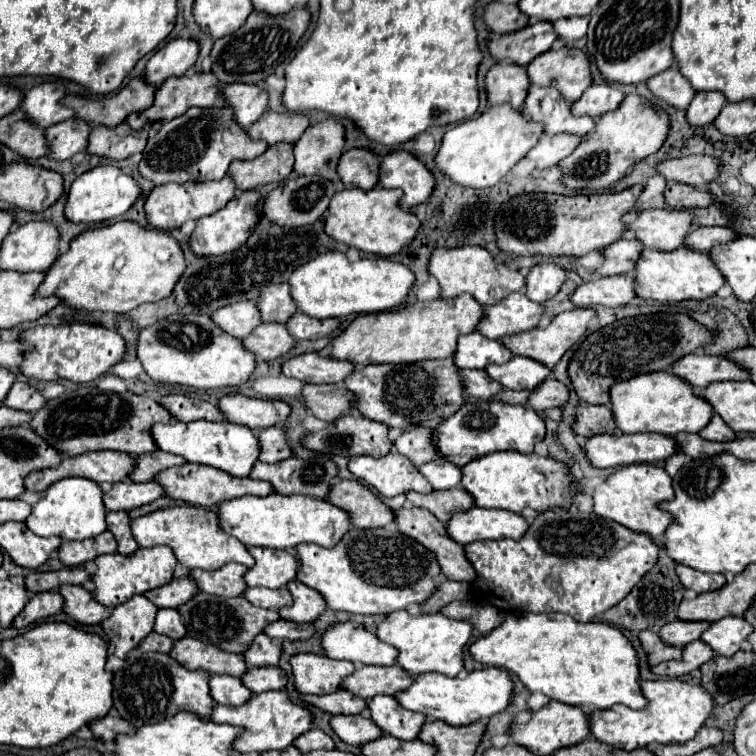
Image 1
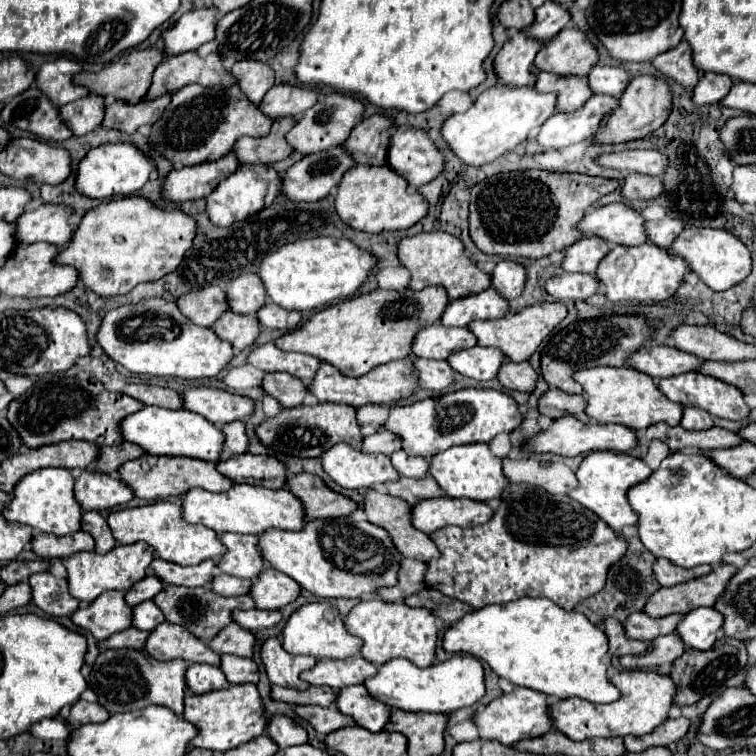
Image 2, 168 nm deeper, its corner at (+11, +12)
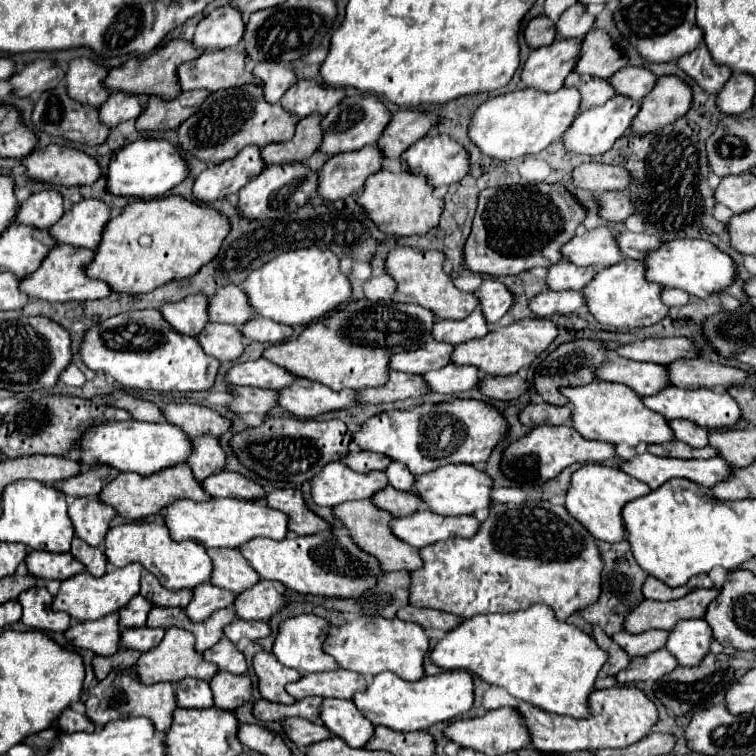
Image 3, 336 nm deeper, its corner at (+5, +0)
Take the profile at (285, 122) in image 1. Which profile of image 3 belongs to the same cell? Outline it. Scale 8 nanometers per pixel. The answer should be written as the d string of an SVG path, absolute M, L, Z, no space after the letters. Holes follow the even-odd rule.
M299 80L285 92L285 96L281 98L281 106L297 118L305 118L311 114L325 116L335 104L339 104L341 98L343 90L339 88L327 88L317 84L315 80Z

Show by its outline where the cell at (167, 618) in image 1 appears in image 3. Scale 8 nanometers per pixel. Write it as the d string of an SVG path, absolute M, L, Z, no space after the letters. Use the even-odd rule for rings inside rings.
M123 628L121 630L121 642L125 648L147 652L149 648L157 646L163 638L165 630L163 628Z

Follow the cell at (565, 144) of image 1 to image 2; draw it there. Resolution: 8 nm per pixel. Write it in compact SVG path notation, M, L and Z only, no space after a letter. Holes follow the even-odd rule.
M597 94L591 96L585 102L585 106L581 106L575 112L557 112L541 126L537 142L543 148L553 150L585 142L597 132L601 120L607 114L611 114L617 108L617 104L619 104L617 96Z

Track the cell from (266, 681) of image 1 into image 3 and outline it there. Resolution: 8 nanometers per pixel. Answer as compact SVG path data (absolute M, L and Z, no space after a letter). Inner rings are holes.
M217 672L211 680L215 706L223 710L235 710L245 702L251 702L253 682L247 674L231 676L231 672Z

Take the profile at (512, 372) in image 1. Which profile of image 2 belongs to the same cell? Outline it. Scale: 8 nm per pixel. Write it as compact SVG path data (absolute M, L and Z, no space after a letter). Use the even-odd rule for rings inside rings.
M473 346L467 350L455 352L453 356L447 358L449 366L457 374L473 378L473 380L495 378L503 360L505 360L505 356L501 356L501 352L497 352L497 348L481 348L481 346Z

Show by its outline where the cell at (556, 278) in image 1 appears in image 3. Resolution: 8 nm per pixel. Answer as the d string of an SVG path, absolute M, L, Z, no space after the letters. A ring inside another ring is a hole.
M497 278L483 280L483 284L475 290L475 294L481 300L481 310L489 324L497 324L515 302L513 292Z

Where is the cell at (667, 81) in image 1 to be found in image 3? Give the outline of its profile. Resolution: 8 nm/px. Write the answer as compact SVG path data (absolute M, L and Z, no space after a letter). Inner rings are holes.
M699 44L699 48L695 48L693 52L681 56L677 60L677 66L689 78L693 78L697 82L697 86L703 88L703 92L707 92L707 94L719 92L731 76L731 70L727 66L717 66L713 62L713 58L709 56L709 50L705 48L705 44Z

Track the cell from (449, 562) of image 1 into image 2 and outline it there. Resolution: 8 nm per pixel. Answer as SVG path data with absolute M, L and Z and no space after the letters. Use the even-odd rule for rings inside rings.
M367 490L363 510L367 514L367 520L375 526L381 526L389 532L395 548L407 556L421 562L427 562L431 558L437 558L437 546L429 540L427 534L417 532L409 524L409 504L403 500L397 500L395 496L381 494L377 490Z

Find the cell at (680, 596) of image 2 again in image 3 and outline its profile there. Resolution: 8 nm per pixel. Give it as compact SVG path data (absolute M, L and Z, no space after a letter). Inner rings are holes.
M715 588L709 590L695 590L687 596L671 602L653 602L643 600L625 620L625 630L633 634L641 634L653 628L671 630L679 620L689 618L703 618L707 612L707 604L715 600L719 592Z

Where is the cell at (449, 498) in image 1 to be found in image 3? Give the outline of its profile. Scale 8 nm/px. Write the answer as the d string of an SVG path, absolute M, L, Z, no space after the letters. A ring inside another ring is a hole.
M391 486L377 492L373 496L373 504L391 512L395 518L407 516L407 514L423 508L423 500L419 500L419 496L415 496L415 492L399 492Z

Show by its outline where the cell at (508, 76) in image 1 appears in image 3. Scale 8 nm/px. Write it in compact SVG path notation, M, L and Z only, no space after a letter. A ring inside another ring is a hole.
M555 38L553 44L535 48L521 70L523 86L539 92L559 90L579 58L579 46L581 40Z

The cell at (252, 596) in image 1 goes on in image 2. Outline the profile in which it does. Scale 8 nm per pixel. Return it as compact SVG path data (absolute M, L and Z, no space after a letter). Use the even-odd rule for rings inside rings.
M215 574L209 584L209 590L219 596L243 596L249 592L249 584L251 580L243 580L229 574Z

